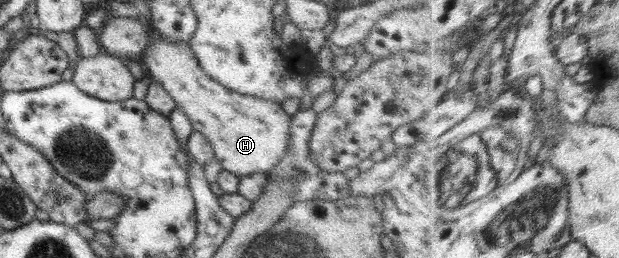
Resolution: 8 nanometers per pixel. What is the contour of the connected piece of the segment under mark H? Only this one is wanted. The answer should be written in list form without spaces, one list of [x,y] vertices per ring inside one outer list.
[[[154,31],[140,62],[145,66],[151,81],[161,84],[176,102],[177,108],[187,115],[192,122],[193,130],[206,136],[212,146],[214,157],[219,161],[223,170],[231,172],[239,178],[253,173],[268,173],[277,165],[277,162],[283,159],[290,143],[291,116],[285,113],[283,107],[276,102],[233,92],[221,86],[211,76],[203,72],[188,44],[189,42],[184,42],[184,40],[165,40],[160,33]]]

